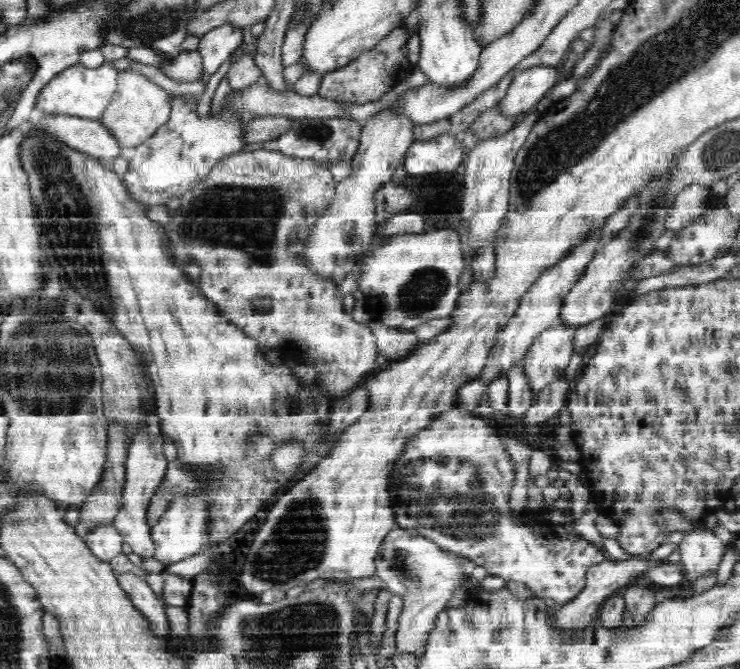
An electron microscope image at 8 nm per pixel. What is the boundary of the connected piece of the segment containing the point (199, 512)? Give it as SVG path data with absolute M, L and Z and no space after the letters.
M182 495L172 498L164 510L164 516L151 530L156 560L167 568L172 563L198 552L207 542L209 518L207 501L204 501L203 495L186 495L185 497Z

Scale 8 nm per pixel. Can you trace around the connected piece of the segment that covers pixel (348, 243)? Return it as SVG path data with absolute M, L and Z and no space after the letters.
M382 110L372 118L362 122L362 125L359 147L352 158L352 174L344 182L337 182L332 202L328 204L327 209L320 214L311 229L307 231L304 249L300 254L300 261L303 261L309 270L315 270L321 278L327 278L328 281L338 283L353 270L357 264L358 256L368 251L375 240L377 229L376 192L392 181L394 171L403 164L403 157L414 142L412 129L415 123L404 117L403 114L399 114L397 110Z

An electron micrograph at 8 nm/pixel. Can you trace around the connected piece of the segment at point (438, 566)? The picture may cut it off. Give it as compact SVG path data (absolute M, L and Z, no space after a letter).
M394 527L392 532L384 538L380 550L376 555L375 576L389 589L394 595L400 595L403 598L403 607L398 619L398 629L396 631L397 652L413 653L418 648L426 646L428 633L436 628L436 618L441 610L447 607L448 601L456 590L464 588L464 579L470 578L474 564L466 564L464 560L458 560L458 556L440 548L432 540L420 536L416 530Z

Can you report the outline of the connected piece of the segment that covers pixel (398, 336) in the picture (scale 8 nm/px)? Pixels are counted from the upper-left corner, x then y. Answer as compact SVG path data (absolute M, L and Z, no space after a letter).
M373 320L367 325L375 336L378 350L390 361L406 357L421 342L412 330L393 329Z

